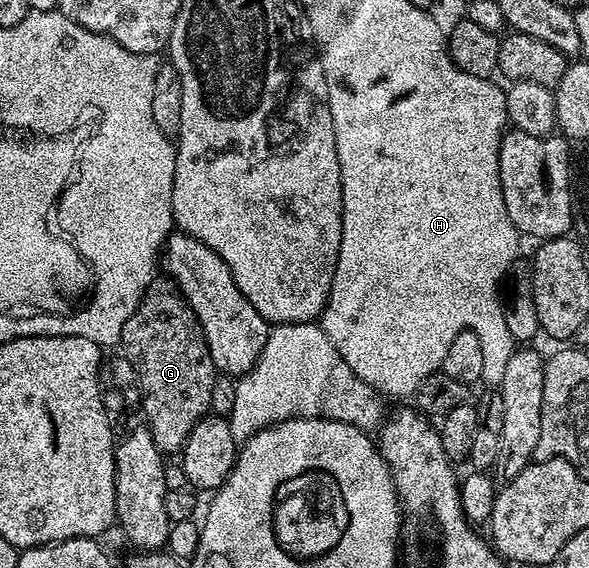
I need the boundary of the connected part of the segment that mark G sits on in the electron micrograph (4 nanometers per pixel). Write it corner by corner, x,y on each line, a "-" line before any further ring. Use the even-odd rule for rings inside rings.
162,279
152,284
137,309
133,311
133,315
125,319
125,327
118,340
118,344
123,345
122,356
133,367
135,377
139,381
141,413
147,416
145,428
153,435
159,452
164,455
178,454
189,439
193,427
197,427
201,418
208,416
217,376
201,323
192,311
191,304
187,302
186,296
174,284
172,285

